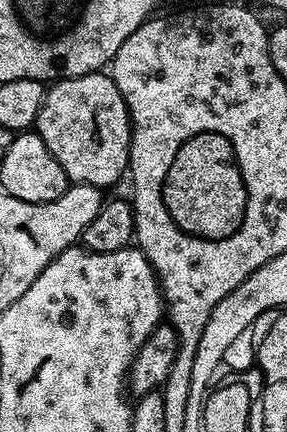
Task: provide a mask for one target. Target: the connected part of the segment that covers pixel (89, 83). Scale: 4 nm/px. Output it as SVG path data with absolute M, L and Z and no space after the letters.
M93 73L75 75L73 79L57 79L44 92L42 109L34 124L35 134L42 137L46 149L62 165L72 183L85 183L91 187L108 189L111 183L125 178L128 169L128 146L132 143L132 121L128 117L128 106L114 85L111 74Z

